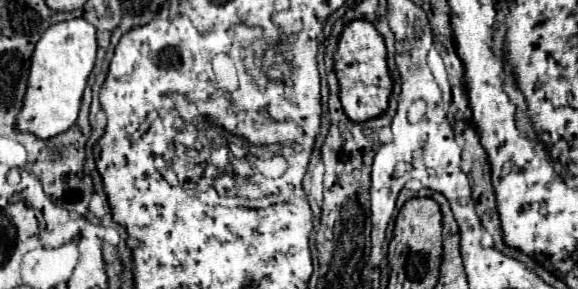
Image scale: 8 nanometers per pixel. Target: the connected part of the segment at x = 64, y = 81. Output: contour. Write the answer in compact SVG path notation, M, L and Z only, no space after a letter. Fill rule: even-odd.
M69 19L51 25L33 49L27 91L21 111L17 113L17 131L37 135L37 139L51 139L69 129L79 115L81 95L95 67L95 53L95 27L85 19Z

